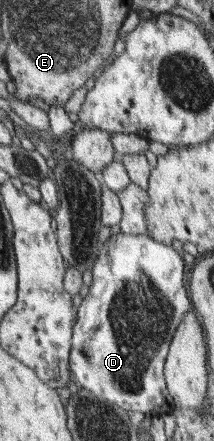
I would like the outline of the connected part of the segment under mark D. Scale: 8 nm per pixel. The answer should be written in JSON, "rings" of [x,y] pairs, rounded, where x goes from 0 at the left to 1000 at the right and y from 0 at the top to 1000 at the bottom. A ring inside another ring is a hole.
{"rings":[[[579,526],[519,531],[495,551],[467,556],[458,580],[425,608],[435,633],[411,671],[383,676],[383,687],[360,703],[355,735],[336,744],[336,773],[327,810],[318,810],[322,839],[341,862],[369,878],[393,878],[407,887],[435,889],[467,907],[533,916],[561,930],[626,934],[668,934],[710,943],[748,943],[799,934],[813,923],[808,902],[780,882],[766,853],[766,819],[785,810],[785,796],[799,782],[804,762],[822,755],[832,737],[850,732],[850,719],[879,701],[897,698],[883,662],[860,649],[860,624],[869,608],[846,571],[827,569],[808,556],[757,553],[724,546],[706,535],[682,531],[589,531]]]}

